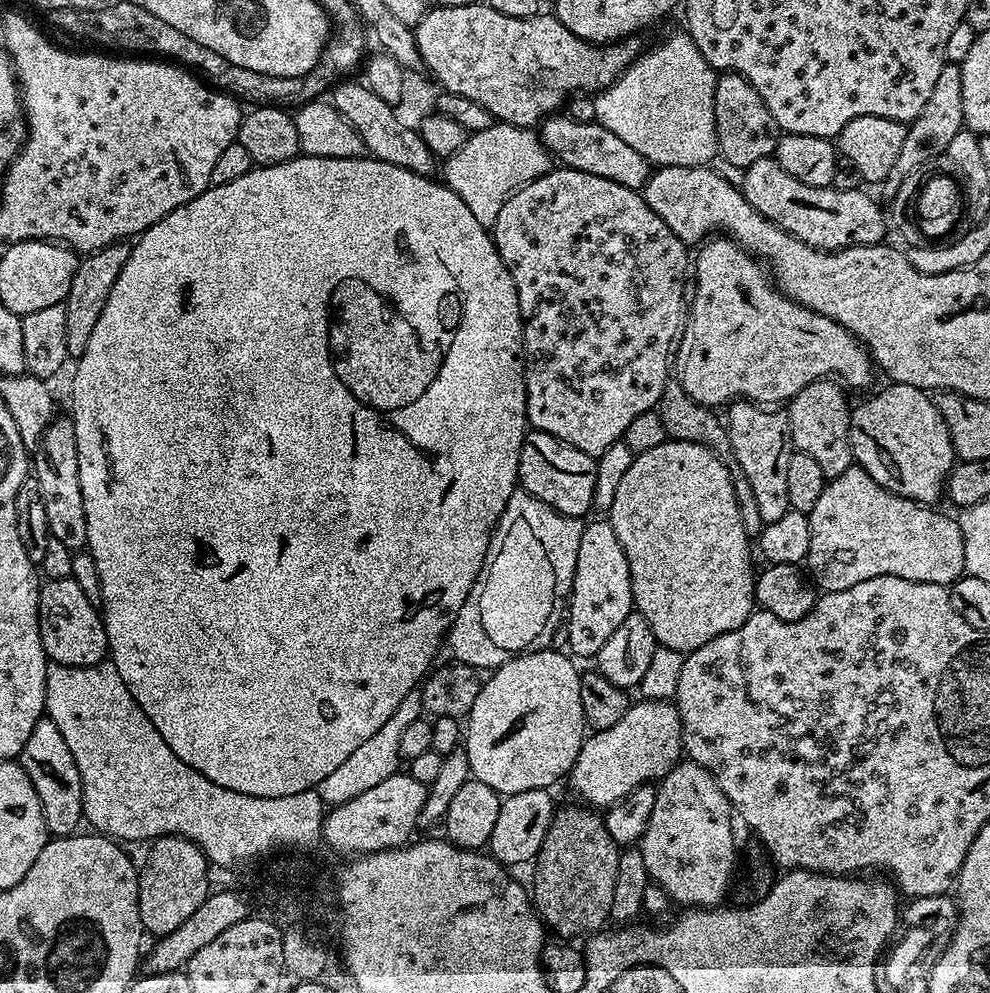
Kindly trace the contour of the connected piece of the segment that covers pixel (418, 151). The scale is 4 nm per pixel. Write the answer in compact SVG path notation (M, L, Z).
M356 78L341 80L330 89L332 109L362 138L369 157L390 162L394 166L409 168L414 174L431 177L437 171L438 157L422 142L420 133L398 122L393 105L378 98L368 85Z

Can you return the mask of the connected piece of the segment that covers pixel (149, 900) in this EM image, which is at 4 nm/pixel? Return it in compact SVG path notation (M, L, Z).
M157 836L151 841L149 848L152 849L145 854L144 865L141 863L138 868L140 873L138 914L142 918L145 933L149 937L159 938L178 930L178 926L182 926L182 922L186 922L186 918L190 918L194 910L198 910L198 906L206 902L206 898L210 895L210 887L208 888L210 861L203 850L196 845L195 840L188 840L184 836Z

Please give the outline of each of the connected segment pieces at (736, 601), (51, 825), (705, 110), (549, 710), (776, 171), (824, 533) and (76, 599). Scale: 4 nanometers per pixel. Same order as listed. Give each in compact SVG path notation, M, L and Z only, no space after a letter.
M671 438L663 440L658 446L654 446L654 450L646 450L645 452L633 455L632 465L630 470L626 470L625 476L622 478L622 483L618 485L618 491L614 494L614 502L612 503L611 510L606 513L606 519L609 524L614 526L614 534L618 534L618 542L622 542L622 550L626 554L626 562L630 566L630 582L632 583L632 603L635 611L642 614L642 618L646 618L646 622L650 626L650 630L654 634L657 645L661 648L669 648L670 650L678 651L683 654L698 650L702 646L706 646L706 642L710 642L714 638L718 638L722 634L726 634L730 630L738 630L738 626L742 626L746 622L746 618L751 616L754 611L754 605L756 601L756 580L757 573L752 572L752 552L754 556L754 548L750 545L750 538L746 534L746 530L742 526L742 514L738 514L738 502L736 501L736 495L734 494L734 486L732 485L732 479L730 474L726 470L726 466L719 460L710 450L706 450L706 446L701 444L695 444L694 442L686 442L685 440L673 440Z
M47 718L41 720L30 730L26 744L22 746L18 762L26 770L30 782L34 786L34 794L38 794L38 802L42 806L44 821L53 837L70 836L82 824L84 807L82 806L82 778L78 774L78 766L74 762L74 754L70 754L62 733L54 722Z
M680 30L665 38L661 44L636 57L621 76L617 76L609 88L595 93L595 123L606 126L610 134L622 138L626 146L638 150L649 165L686 166L702 168L713 163L718 152L716 142L716 119L714 118L714 90L717 73L708 65L706 58L694 46L694 38L686 30Z
M548 648L536 651L525 650L509 656L506 663L495 669L489 675L492 677L481 683L478 698L474 698L474 706L466 717L462 747L468 754L471 779L486 782L486 786L500 793L501 797L522 794L522 790L551 789L552 784L571 773L586 739L580 693L582 672L576 669L577 661L563 651L551 652Z
M769 158L754 162L750 167L744 169L744 186L742 189L746 202L750 202L750 206L754 206L754 210L758 210L758 214L762 214L770 222L774 222L782 230L786 230L794 238L798 238L802 242L806 242L811 248L821 248L824 252L837 252L839 248L853 248L859 244L879 244L885 239L884 236L884 220L886 224L886 212L879 208L870 197L864 193L864 190L855 188L854 190L838 190L837 188L819 188L818 186L806 186L806 182L798 182L798 178L790 178L790 174L786 174L786 170L782 170L782 166L776 159Z
M859 466L850 467L842 474L831 477L825 483L822 494L818 494L814 510L807 513L810 550L806 568L815 587L824 592L837 592L858 586L858 582L866 582L866 578L875 576L897 576L914 582L952 585L965 575L964 539L959 519L952 517L951 520L936 510L935 507L918 504L915 500L907 500L886 490Z
M48 580L40 590L40 637L49 661L66 666L94 666L105 663L108 639L104 617L97 605L82 594L82 586L73 580Z

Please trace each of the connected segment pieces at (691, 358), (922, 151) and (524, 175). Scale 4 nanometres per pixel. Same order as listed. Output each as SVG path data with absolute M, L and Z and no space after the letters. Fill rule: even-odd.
M708 238L694 256L696 297L691 297L682 335L674 352L674 380L694 402L713 410L733 400L751 400L761 406L780 406L793 400L810 382L837 378L849 389L864 388L872 380L874 361L868 349L838 322L794 303L773 283L765 265L731 238Z
M945 62L941 72L938 74L938 82L934 82L934 91L930 94L930 102L922 106L922 114L917 120L908 124L906 142L902 142L902 154L898 154L898 162L890 170L887 183L898 186L903 182L905 176L916 168L921 168L927 160L934 156L943 156L947 153L954 134L965 127L964 111L962 110L962 74L959 64Z
M493 122L486 130L471 133L462 150L443 161L442 180L470 206L470 214L480 224L490 226L498 218L498 210L519 188L532 184L539 176L547 176L553 164L553 157L532 128Z

